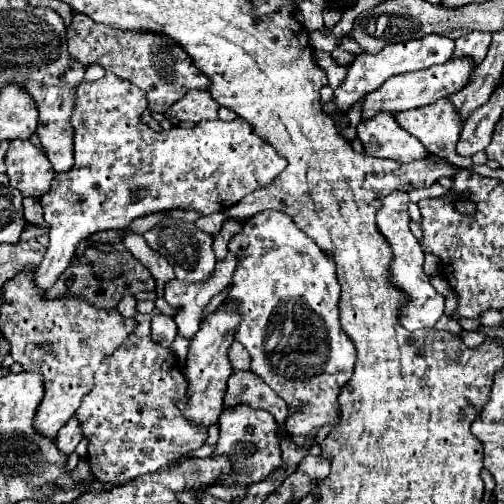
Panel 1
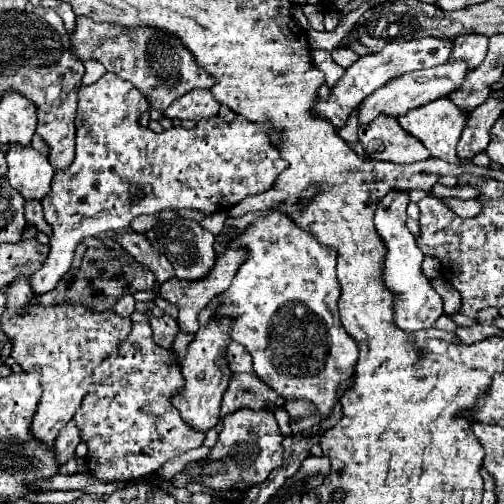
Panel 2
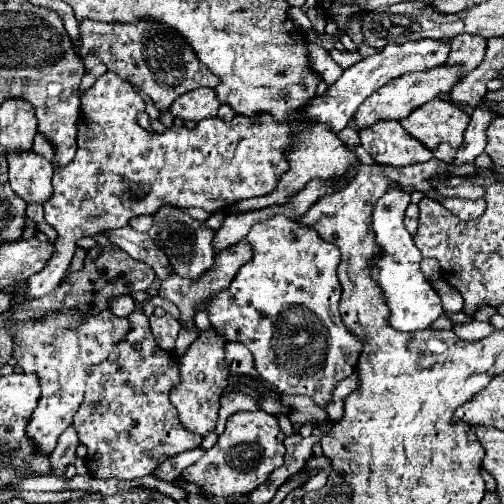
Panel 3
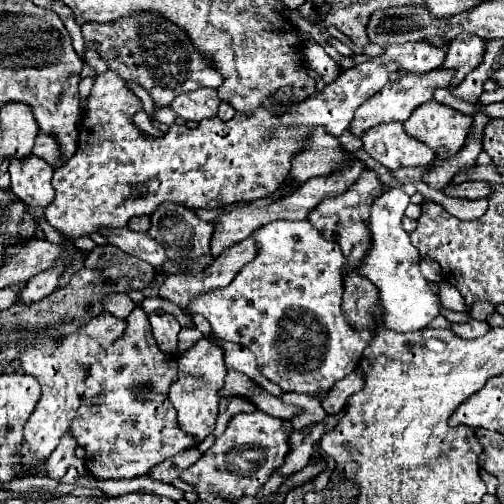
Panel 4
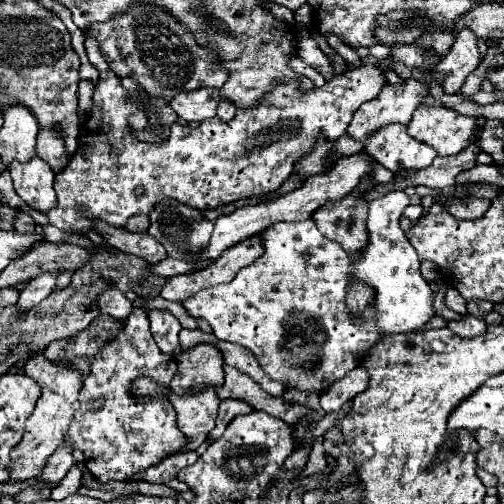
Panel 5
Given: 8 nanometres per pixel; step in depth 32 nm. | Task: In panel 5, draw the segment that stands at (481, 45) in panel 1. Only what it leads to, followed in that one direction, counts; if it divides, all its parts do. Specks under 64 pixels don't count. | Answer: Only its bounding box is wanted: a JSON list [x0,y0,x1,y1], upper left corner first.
[432,28,480,94]

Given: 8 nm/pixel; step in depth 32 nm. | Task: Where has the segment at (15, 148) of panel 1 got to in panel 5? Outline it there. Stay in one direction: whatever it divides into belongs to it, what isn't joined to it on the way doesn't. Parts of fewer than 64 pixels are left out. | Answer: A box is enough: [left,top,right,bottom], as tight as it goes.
[10,158,56,214]

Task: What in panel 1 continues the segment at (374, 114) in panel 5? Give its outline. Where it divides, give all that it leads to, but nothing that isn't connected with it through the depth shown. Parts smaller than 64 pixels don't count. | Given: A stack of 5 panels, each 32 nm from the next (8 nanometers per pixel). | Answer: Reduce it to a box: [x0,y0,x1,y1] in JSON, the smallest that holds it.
[362,58,476,120]

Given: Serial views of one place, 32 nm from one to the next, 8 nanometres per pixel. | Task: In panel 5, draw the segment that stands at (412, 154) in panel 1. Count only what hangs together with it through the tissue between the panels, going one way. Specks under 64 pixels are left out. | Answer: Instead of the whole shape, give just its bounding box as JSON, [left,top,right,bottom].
[364,124,438,172]

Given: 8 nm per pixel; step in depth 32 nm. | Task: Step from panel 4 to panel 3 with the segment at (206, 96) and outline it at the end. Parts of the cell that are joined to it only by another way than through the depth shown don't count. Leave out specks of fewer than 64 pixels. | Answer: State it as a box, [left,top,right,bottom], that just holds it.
[170,88,220,122]

